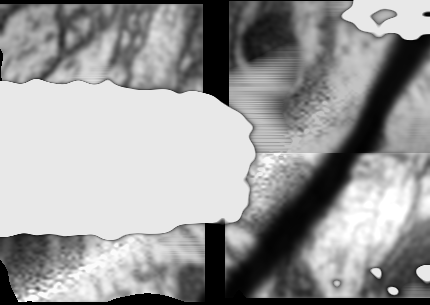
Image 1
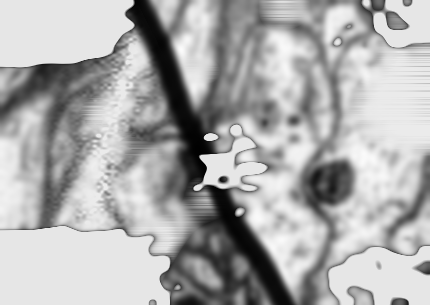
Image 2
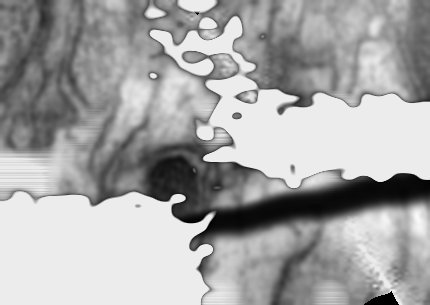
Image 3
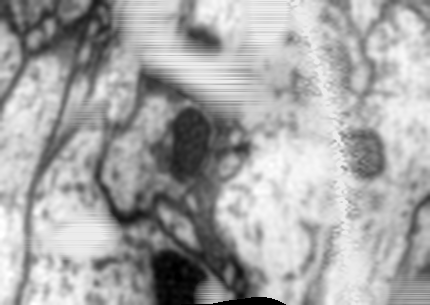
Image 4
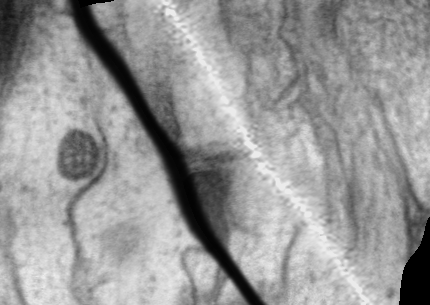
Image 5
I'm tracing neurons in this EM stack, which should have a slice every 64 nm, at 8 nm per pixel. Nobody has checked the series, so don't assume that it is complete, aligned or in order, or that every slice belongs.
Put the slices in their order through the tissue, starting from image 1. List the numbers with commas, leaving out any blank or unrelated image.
1, 4, 2, 5, 3

